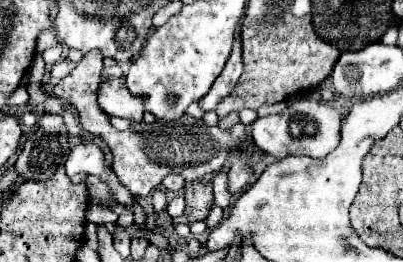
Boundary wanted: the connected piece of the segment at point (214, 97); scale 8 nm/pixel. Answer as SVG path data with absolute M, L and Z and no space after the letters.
M239 30L235 34L235 42L233 42L233 52L223 68L223 72L219 74L219 78L213 82L211 90L199 100L199 106L203 112L215 110L215 106L233 92L239 76L243 72L243 62L241 62L241 38L239 38Z

